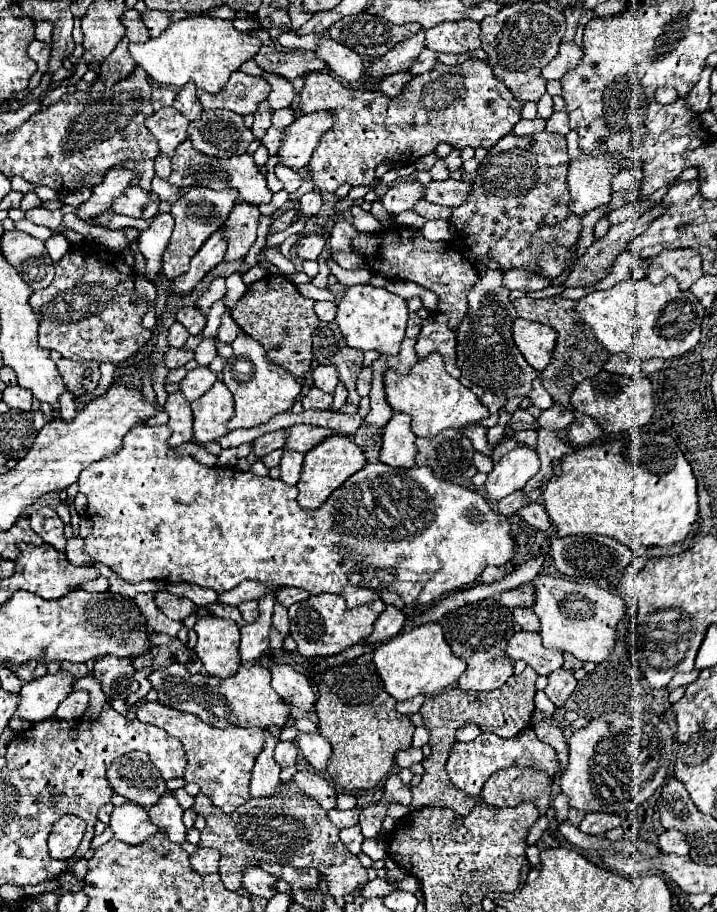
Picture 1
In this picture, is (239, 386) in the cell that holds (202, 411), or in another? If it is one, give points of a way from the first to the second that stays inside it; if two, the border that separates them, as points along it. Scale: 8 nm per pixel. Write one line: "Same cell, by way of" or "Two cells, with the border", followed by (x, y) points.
Two cells, with the border (220, 380), (225, 382), (229, 391), (233, 394), (234, 414), (232, 414), (231, 419), (226, 424), (227, 429), (230, 430)

